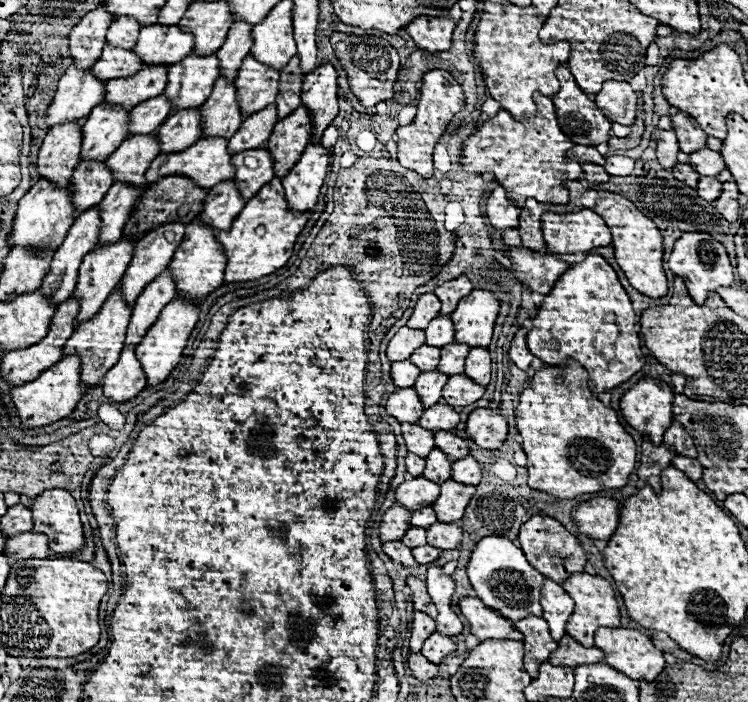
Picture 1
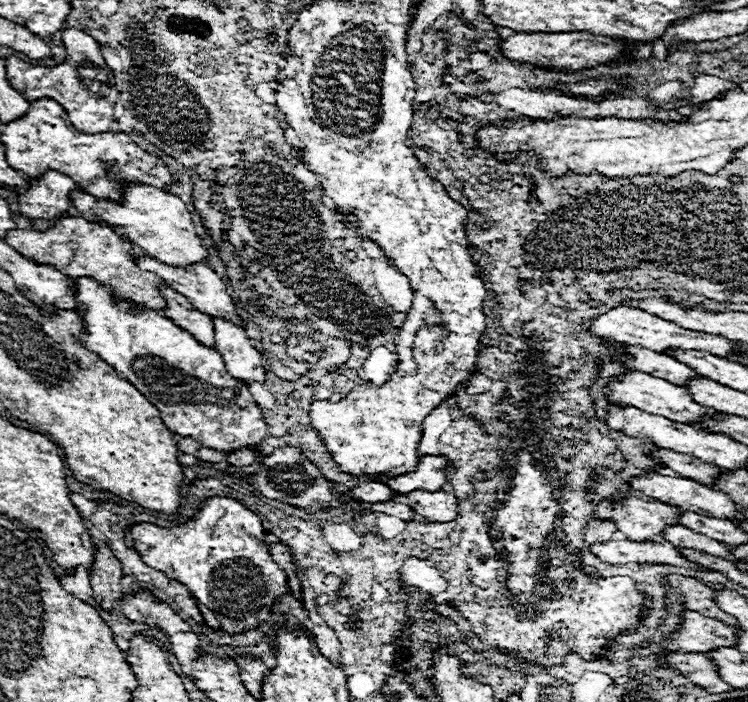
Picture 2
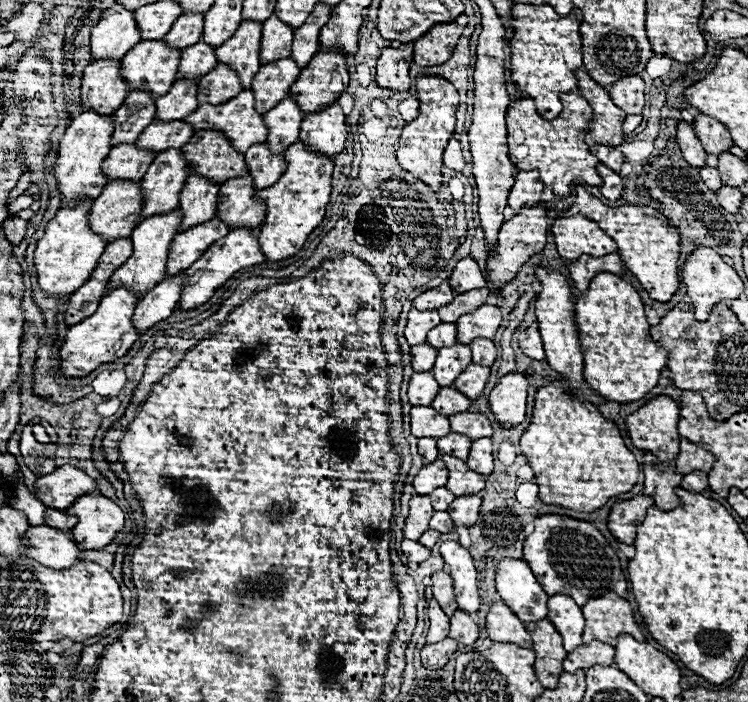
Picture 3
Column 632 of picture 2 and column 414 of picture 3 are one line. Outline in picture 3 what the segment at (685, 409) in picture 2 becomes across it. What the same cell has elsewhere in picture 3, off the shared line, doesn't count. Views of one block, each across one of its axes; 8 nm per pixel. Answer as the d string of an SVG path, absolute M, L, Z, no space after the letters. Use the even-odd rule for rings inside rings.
M414 372L410 378L410 384L408 384L408 400L412 406L430 404L432 398L436 396L438 388L440 386L436 384L432 372Z

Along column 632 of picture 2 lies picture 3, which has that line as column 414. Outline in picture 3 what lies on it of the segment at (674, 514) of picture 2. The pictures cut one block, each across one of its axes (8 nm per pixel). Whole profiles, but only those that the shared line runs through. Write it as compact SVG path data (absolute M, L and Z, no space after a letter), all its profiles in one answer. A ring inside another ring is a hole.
M414 496L410 500L408 518L404 524L404 536L408 540L420 540L420 536L428 530L428 520L432 518L432 504L430 496Z

